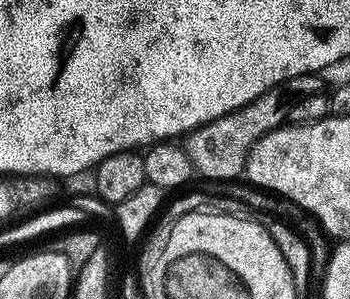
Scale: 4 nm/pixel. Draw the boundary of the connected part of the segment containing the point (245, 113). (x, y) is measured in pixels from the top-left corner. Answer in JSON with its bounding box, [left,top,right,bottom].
[183,92,282,178]

